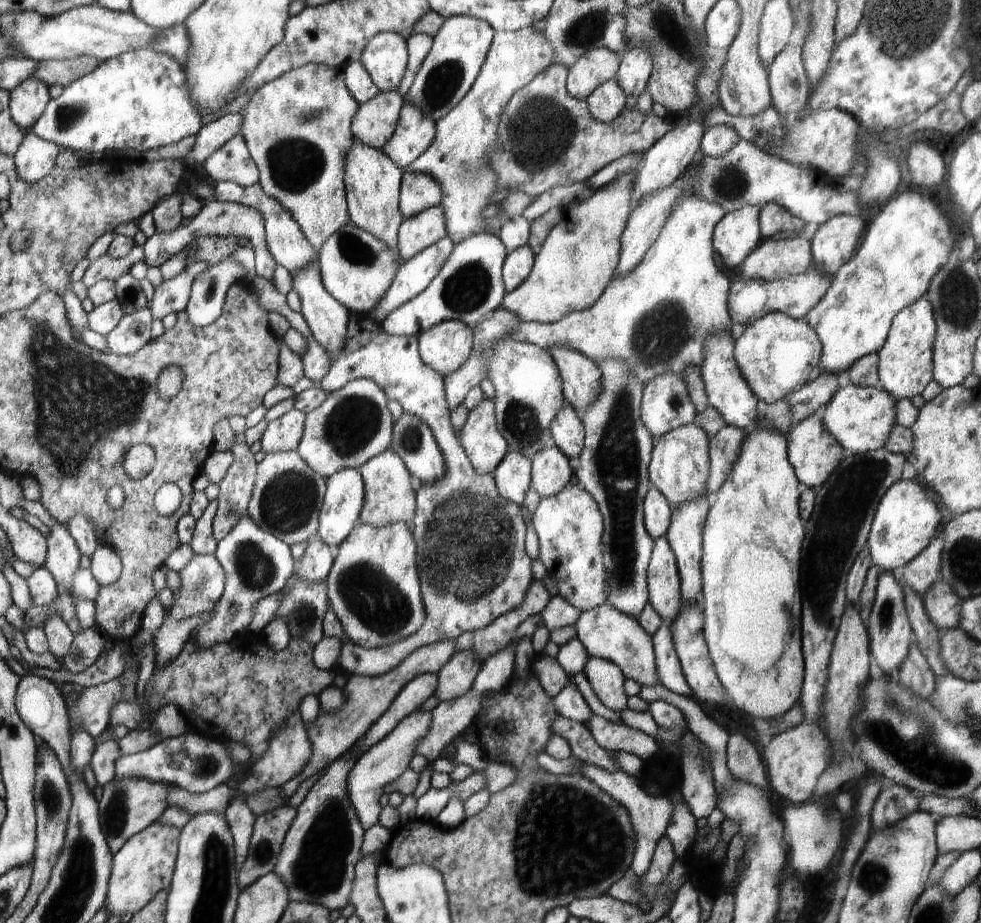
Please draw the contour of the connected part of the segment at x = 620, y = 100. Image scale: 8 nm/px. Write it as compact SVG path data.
M614 78L597 86L585 99L595 119L612 124L625 108L625 96L625 91Z

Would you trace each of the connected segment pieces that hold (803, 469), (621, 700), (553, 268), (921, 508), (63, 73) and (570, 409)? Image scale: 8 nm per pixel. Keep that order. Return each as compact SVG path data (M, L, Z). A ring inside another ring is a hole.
M810 415L794 425L786 434L788 441L788 458L800 483L816 490L822 486L838 463L847 454L840 443L824 428L822 419Z
M590 657L584 665L583 673L593 688L597 702L616 712L626 708L626 700L629 698L624 694L624 676L617 663Z
M636 170L616 177L612 182L597 188L588 198L563 210L560 222L550 230L542 243L526 280L512 292L505 294L502 306L517 316L519 321L553 323L574 311L590 309L602 296L609 282L616 276L620 264L621 238L635 206Z
M914 478L897 480L881 498L871 524L866 544L871 560L882 572L904 567L939 534L936 528L942 515L936 504L926 497L926 490L918 481Z
M94 57L73 59L52 59L36 61L37 67L32 76L46 83L46 86L68 86L80 77L90 74L101 62Z
M568 402L562 405L552 422L552 435L557 447L571 460L584 452L585 440L580 413Z

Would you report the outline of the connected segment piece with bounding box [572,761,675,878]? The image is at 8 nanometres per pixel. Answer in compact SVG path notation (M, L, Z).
M580 761L577 772L572 774L582 775L594 782L602 791L611 795L614 800L624 805L629 810L629 817L633 822L633 829L637 832L637 850L633 854L632 872L640 878L646 874L653 859L656 843L667 831L671 816L674 814L675 804L667 799L665 794L650 795L645 792L640 780L625 771L609 771L595 764Z

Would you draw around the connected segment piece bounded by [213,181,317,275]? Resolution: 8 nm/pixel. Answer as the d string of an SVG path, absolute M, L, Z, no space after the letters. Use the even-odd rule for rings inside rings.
M220 181L214 182L213 189L216 191L216 200L247 205L255 208L264 217L265 245L275 262L286 268L292 275L308 267L317 258L317 250L305 237L305 233L293 216L276 199L266 193L259 182L243 187L238 183Z

